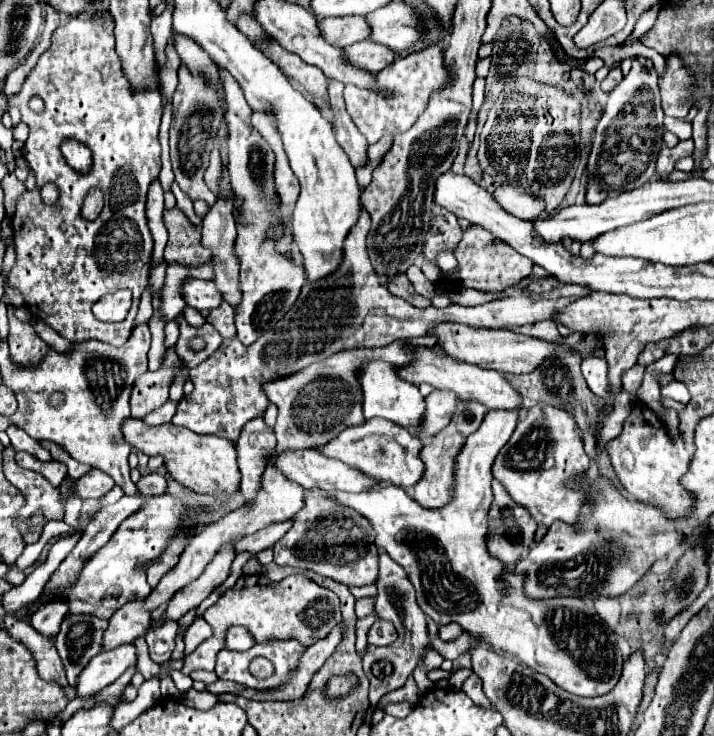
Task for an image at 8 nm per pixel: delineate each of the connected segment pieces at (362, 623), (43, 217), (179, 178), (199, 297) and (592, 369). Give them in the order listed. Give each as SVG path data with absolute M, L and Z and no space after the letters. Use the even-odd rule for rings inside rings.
M368 615L366 619L358 619L356 621L356 649L358 649L358 655L364 653L366 649L366 633L370 629L370 625L376 621L376 615Z
M70 19L66 25L60 25L52 33L48 51L44 51L26 77L20 93L10 97L10 107L18 107L22 113L22 123L30 125L30 137L24 145L24 159L32 167L38 187L52 181L58 185L60 197L54 205L46 205L40 199L40 191L26 191L16 205L12 219L14 245L18 261L8 275L8 287L16 289L24 297L24 307L36 317L48 323L58 335L68 341L100 339L110 345L124 345L130 337L130 327L134 327L134 315L140 303L140 293L148 283L150 271L150 253L152 253L152 235L146 221L146 191L148 185L158 177L160 171L160 143L158 129L162 117L162 97L160 91L142 91L134 93L126 77L122 75L120 59L114 51L114 25L94 25L94 21ZM32 95L44 99L44 111L34 113L28 107ZM64 139L76 139L92 149L94 165L90 173L74 171L60 153L60 143ZM98 187L104 193L104 209L94 221L82 217L80 209L90 189ZM118 289L130 289L134 293L130 313L124 321L106 325L98 321L92 313L92 305L106 293Z
M184 65L178 69L178 87L174 93L174 121L170 127L170 157L176 175L176 183L180 189L194 201L194 199L216 199L216 195L206 187L204 173L208 169L210 151L214 147L216 131L220 125L218 113L218 99L210 89L206 89L206 81L202 77L194 77Z
M188 277L184 281L182 297L190 307L194 307L198 311L210 311L210 309L218 307L222 301L222 295L218 293L218 289L214 289L212 281L202 281L202 279L194 279L194 277Z
M584 357L582 359L582 375L588 383L588 387L592 389L592 393L596 393L598 397L606 397L608 395L608 379L606 379L606 359L604 357Z

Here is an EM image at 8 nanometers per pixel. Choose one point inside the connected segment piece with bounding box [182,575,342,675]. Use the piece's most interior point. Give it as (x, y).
(296, 606)

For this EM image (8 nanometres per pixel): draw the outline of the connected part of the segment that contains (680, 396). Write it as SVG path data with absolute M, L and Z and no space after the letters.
M672 381L670 385L666 385L661 388L661 395L664 397L670 397L670 399L676 399L680 403L688 403L690 401L690 393L688 387L680 381Z

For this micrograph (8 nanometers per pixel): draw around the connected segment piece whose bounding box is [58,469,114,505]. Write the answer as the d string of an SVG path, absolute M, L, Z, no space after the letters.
M90 469L86 475L82 475L76 481L70 475L66 475L62 485L58 487L60 489L60 501L62 501L62 505L66 505L70 495L76 495L80 499L96 499L96 497L108 493L114 487L112 483L114 483L112 477L102 473L100 469Z

